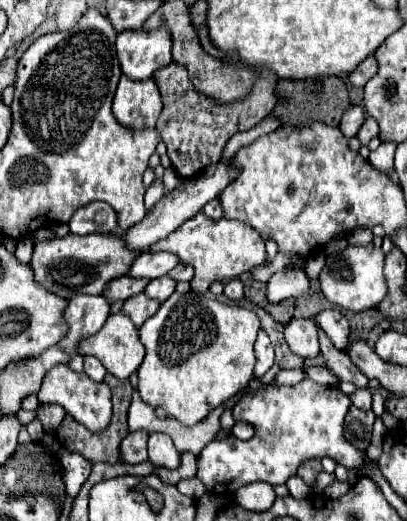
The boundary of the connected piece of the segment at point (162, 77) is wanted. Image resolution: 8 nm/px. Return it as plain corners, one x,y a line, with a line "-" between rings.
173,62
155,72
153,78
155,78
161,98
163,98
163,110
159,114
155,128
161,134
163,142
167,144
167,156
171,158
171,164
181,178
195,176
205,166
219,162
227,140
235,132
253,128
257,122
261,122
265,116
269,116
273,112
275,102
277,102
275,86
277,86
279,78
275,76
275,72
271,72
267,68
255,68
255,70
257,70
259,78
255,80
249,96
245,96
243,100
237,100
233,104
221,104
221,102
197,92
187,76
187,70
181,64

